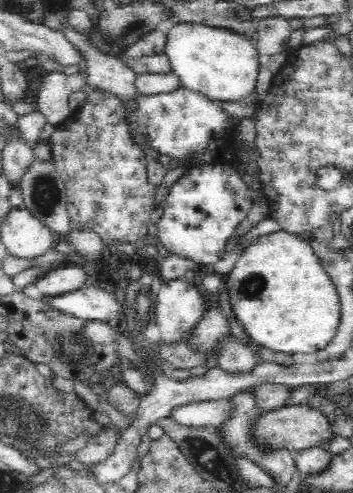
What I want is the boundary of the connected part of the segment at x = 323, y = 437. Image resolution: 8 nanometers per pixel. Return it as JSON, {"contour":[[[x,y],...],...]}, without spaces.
{"contour":[[[307,403],[288,405],[265,413],[258,421],[255,432],[262,446],[266,444],[274,448],[287,448],[294,453],[320,447],[322,443],[330,442],[336,436],[332,416],[327,416],[323,410],[311,408]]]}

